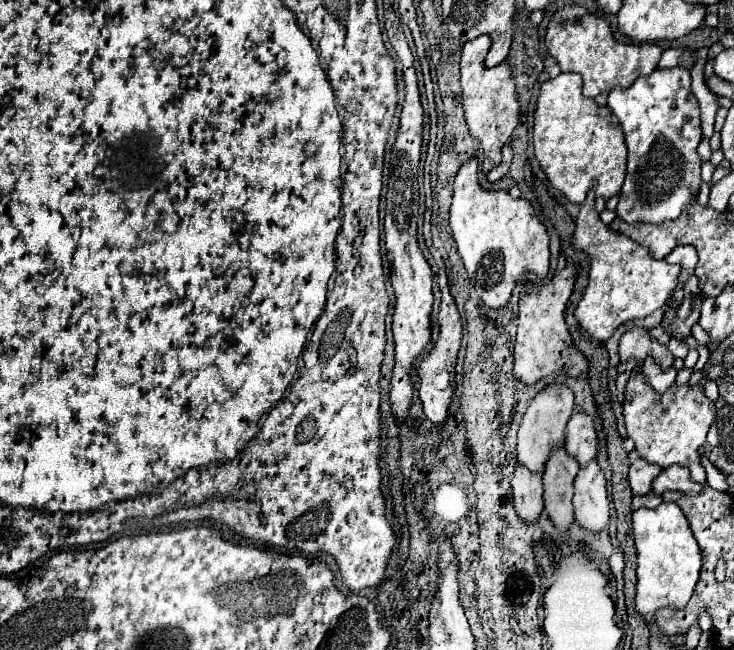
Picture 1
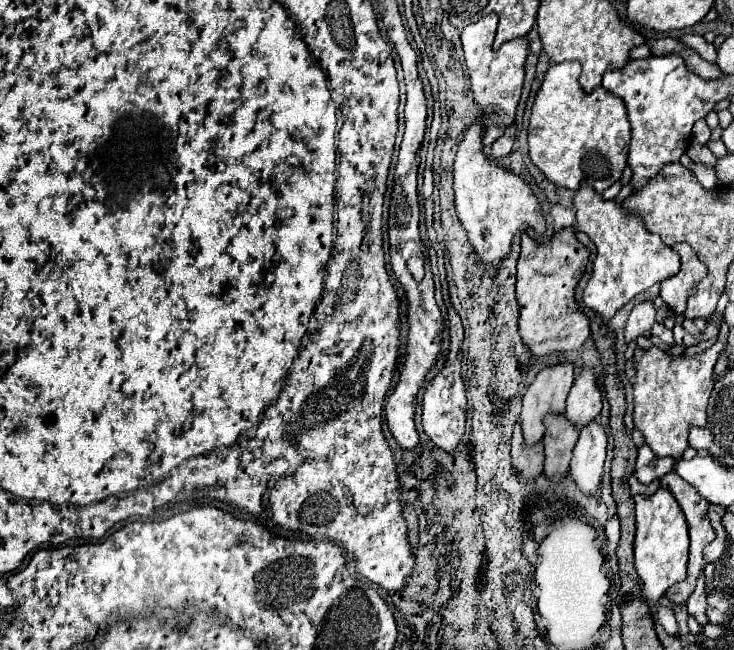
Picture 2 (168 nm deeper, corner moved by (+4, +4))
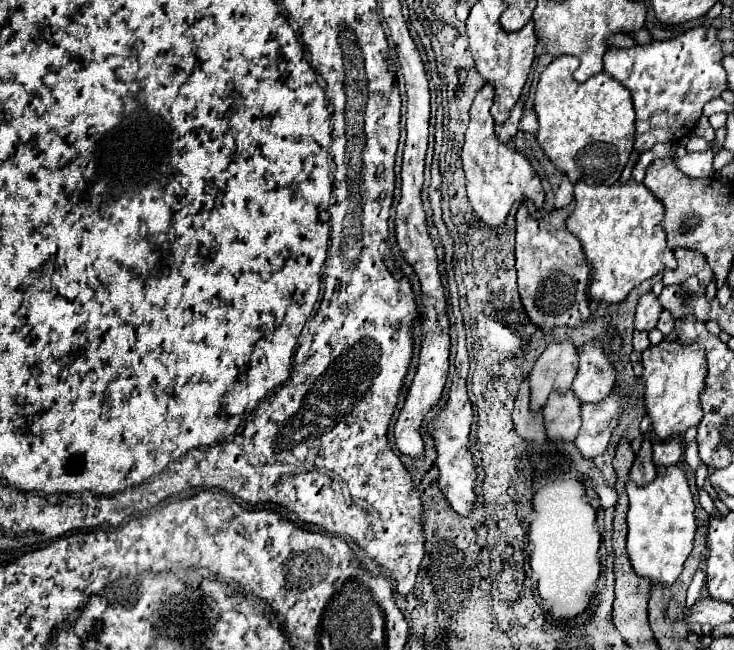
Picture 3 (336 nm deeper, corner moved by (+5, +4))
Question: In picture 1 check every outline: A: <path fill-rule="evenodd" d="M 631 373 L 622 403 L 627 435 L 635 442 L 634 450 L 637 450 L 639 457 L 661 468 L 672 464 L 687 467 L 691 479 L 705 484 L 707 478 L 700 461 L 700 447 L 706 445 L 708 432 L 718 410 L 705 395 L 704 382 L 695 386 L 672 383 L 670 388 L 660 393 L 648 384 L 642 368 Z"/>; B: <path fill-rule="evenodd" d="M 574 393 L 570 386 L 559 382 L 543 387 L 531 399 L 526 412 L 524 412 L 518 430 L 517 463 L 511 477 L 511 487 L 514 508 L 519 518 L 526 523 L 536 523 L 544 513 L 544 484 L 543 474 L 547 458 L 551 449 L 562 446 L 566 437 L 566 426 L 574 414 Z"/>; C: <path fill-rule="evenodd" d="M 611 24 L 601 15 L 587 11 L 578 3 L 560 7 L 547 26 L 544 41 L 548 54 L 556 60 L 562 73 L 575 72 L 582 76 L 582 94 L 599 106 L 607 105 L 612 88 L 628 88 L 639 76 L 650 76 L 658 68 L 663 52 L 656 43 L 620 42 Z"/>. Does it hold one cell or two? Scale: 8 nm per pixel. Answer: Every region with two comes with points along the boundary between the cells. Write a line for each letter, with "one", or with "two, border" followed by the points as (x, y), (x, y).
A: one
B: two, border (518, 460), (529, 470), (541, 472)
C: one

